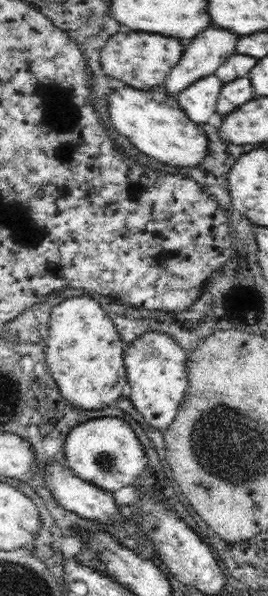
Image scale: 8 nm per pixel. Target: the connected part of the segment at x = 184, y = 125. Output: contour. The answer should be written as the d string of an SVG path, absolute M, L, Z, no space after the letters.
M119 83L108 94L108 112L116 130L150 158L156 158L170 166L192 168L208 156L208 137L204 129L163 88L138 89Z

